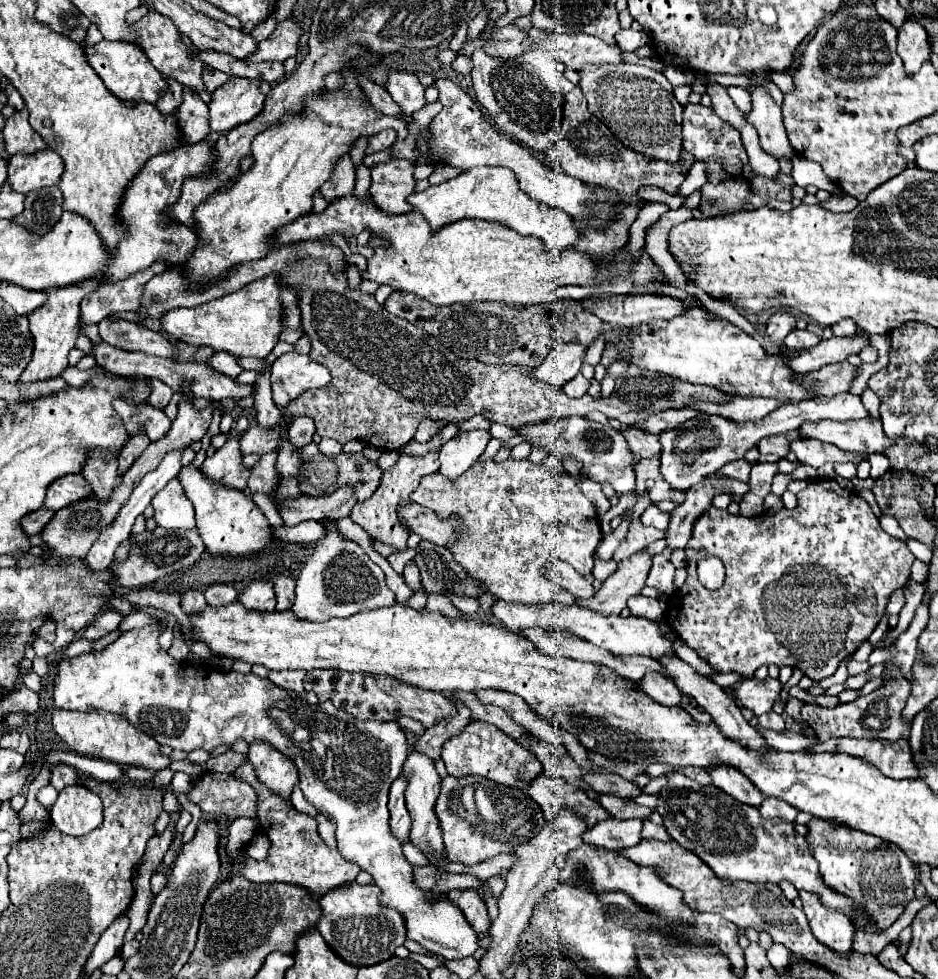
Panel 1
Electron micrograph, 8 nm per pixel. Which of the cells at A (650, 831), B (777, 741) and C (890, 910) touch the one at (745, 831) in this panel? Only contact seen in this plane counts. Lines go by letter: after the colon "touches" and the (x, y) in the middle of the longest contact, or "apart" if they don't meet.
A: touches (666, 833)
B: apart
C: touches (839, 891)

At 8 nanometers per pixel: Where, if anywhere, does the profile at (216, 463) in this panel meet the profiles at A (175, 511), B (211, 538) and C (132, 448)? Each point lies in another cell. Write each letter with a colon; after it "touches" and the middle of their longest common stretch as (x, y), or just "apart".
A: apart
B: touches (220, 481)
C: apart

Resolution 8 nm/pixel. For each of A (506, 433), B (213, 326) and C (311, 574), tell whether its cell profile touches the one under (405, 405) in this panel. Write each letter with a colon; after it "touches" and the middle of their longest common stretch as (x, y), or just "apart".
A: touches (506, 424)
B: touches (226, 294)
C: apart

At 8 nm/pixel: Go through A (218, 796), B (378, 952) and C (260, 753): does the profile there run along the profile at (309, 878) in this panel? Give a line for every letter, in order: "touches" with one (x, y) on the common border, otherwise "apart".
A: touches (252, 787)
B: touches (336, 886)
C: touches (264, 783)

